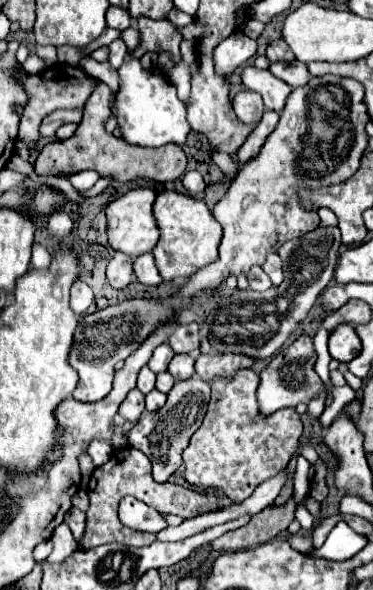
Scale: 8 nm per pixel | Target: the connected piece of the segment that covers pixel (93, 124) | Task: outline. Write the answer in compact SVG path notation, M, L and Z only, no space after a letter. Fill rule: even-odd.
M99 82L91 100L87 100L87 108L83 112L83 120L77 126L75 134L69 140L49 142L37 150L35 160L35 174L39 176L71 176L81 170L95 170L95 172L113 172L117 182L131 182L137 178L147 178L155 182L171 182L185 174L187 158L179 144L167 144L161 148L139 148L127 144L127 140L117 138L105 130L105 122L111 114L111 100L113 92L107 84Z

